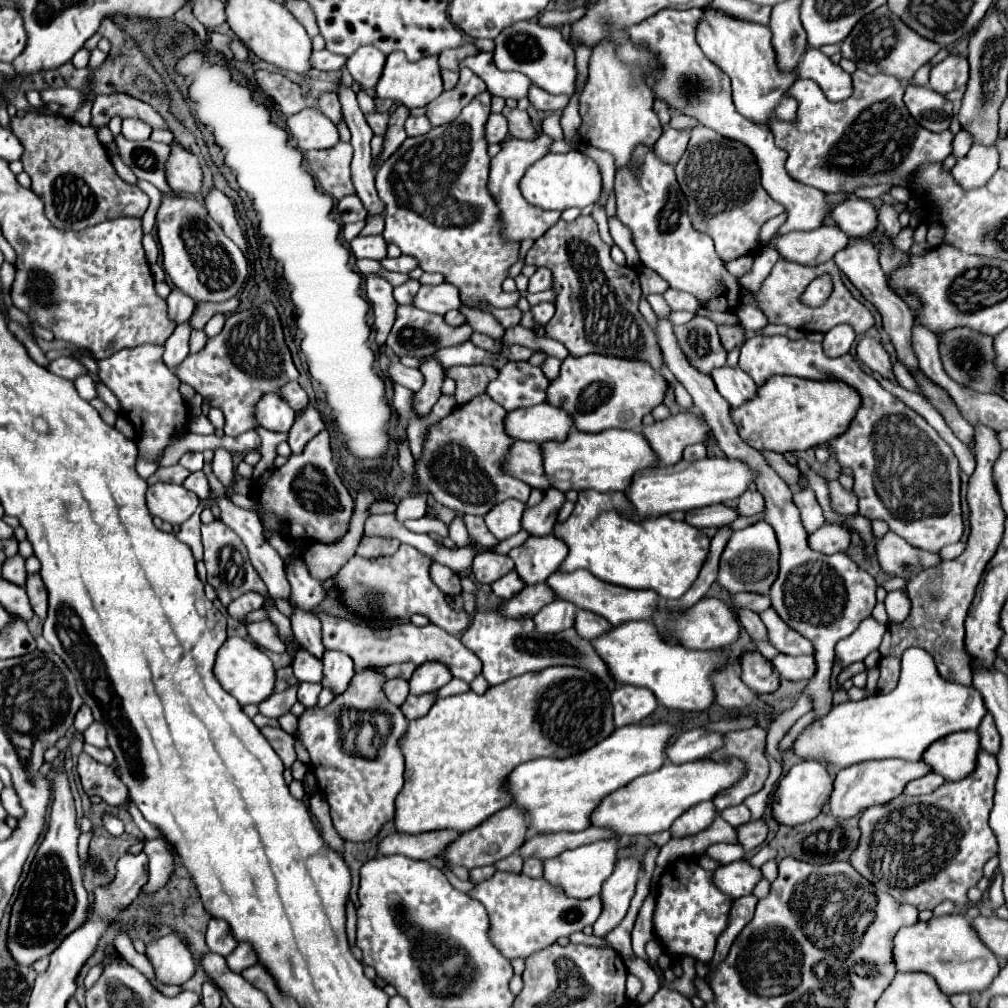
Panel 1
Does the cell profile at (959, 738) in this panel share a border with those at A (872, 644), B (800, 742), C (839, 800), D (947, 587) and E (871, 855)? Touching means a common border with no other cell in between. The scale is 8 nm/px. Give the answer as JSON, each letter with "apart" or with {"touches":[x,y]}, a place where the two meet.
{"A":"apart","B":{"touches":[942,738]},"C":{"touches":[926,765]},"D":"apart","E":{"touches":[970,772]}}

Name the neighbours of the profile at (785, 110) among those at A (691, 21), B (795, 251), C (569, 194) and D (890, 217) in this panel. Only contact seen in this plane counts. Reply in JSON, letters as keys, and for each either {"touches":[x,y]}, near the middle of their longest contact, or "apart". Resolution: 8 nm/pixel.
{"A":{"touches":[726,75]},"B":"apart","C":"apart","D":"apart"}

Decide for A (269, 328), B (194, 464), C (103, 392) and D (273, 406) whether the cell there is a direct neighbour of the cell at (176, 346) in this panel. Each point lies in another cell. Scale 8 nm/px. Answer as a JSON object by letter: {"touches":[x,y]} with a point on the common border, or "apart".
{"A":{"touches":[180,362]},"B":"apart","C":"apart","D":"apart"}

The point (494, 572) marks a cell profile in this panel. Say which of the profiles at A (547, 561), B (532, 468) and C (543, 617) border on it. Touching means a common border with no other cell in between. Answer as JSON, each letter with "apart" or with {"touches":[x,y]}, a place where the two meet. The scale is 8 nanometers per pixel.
{"A":{"touches":[512,560]},"B":"apart","C":"apart"}

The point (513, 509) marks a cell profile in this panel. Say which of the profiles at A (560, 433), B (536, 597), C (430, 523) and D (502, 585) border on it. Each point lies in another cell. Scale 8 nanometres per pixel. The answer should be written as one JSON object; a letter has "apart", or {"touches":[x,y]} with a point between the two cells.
{"A":"apart","B":"apart","C":"apart","D":"apart"}

